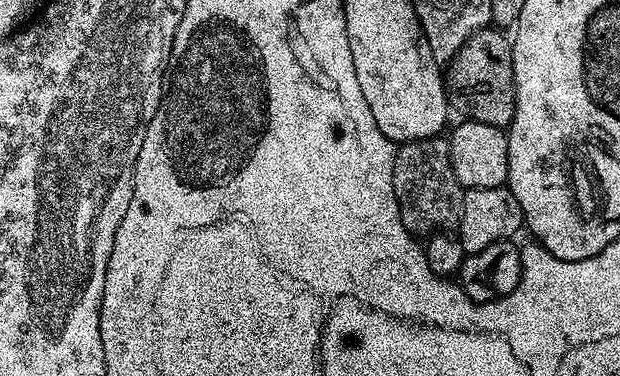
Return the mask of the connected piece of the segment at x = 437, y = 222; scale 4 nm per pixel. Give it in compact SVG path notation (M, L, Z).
M444 136L398 144L393 155L393 186L401 218L410 233L432 235L446 227L456 226L460 221L465 190L455 179L449 158L449 143Z

